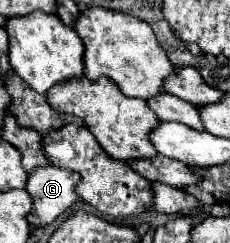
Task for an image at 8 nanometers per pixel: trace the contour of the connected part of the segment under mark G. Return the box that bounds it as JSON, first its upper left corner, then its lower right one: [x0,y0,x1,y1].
[26,168,80,226]

